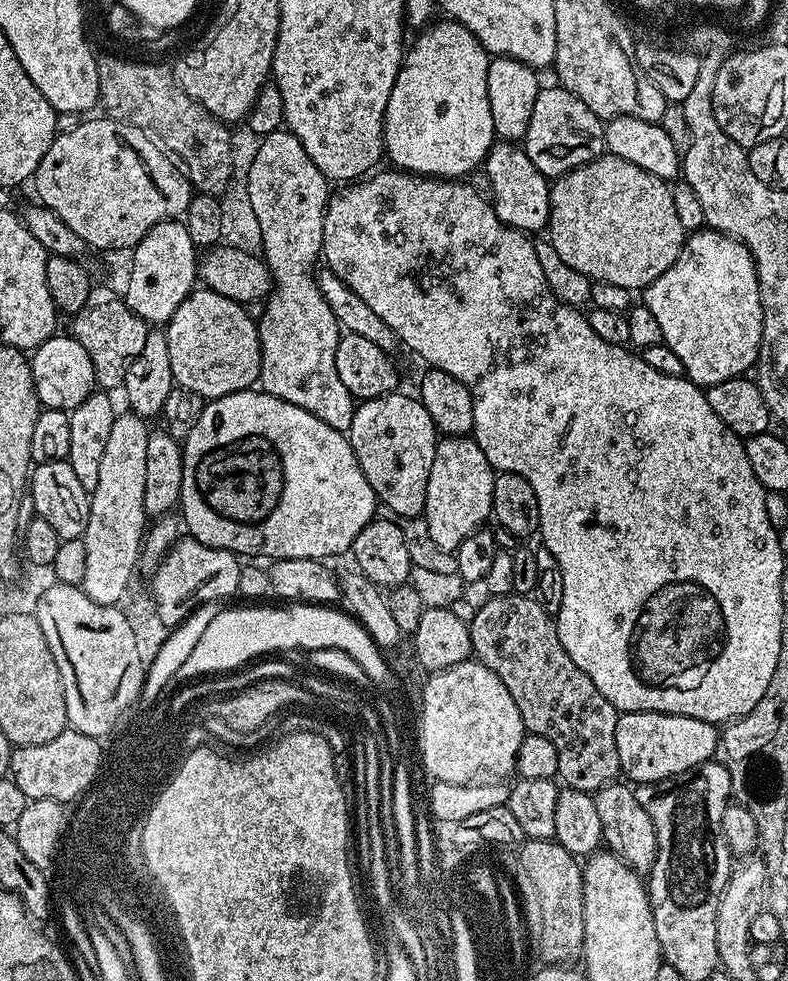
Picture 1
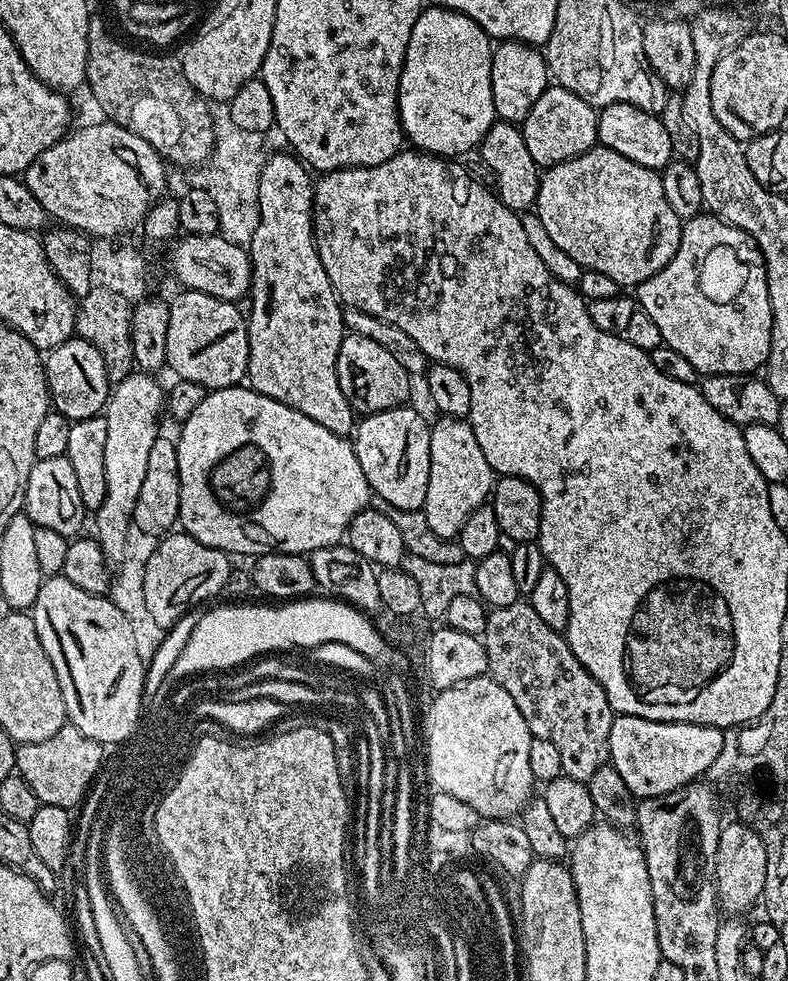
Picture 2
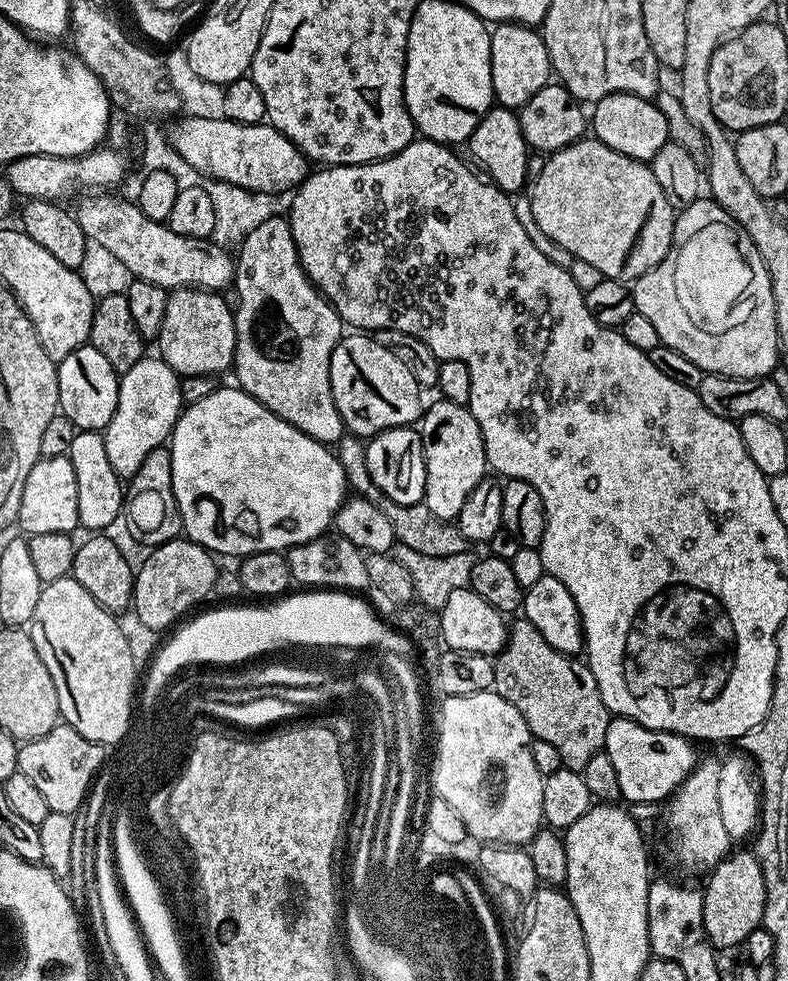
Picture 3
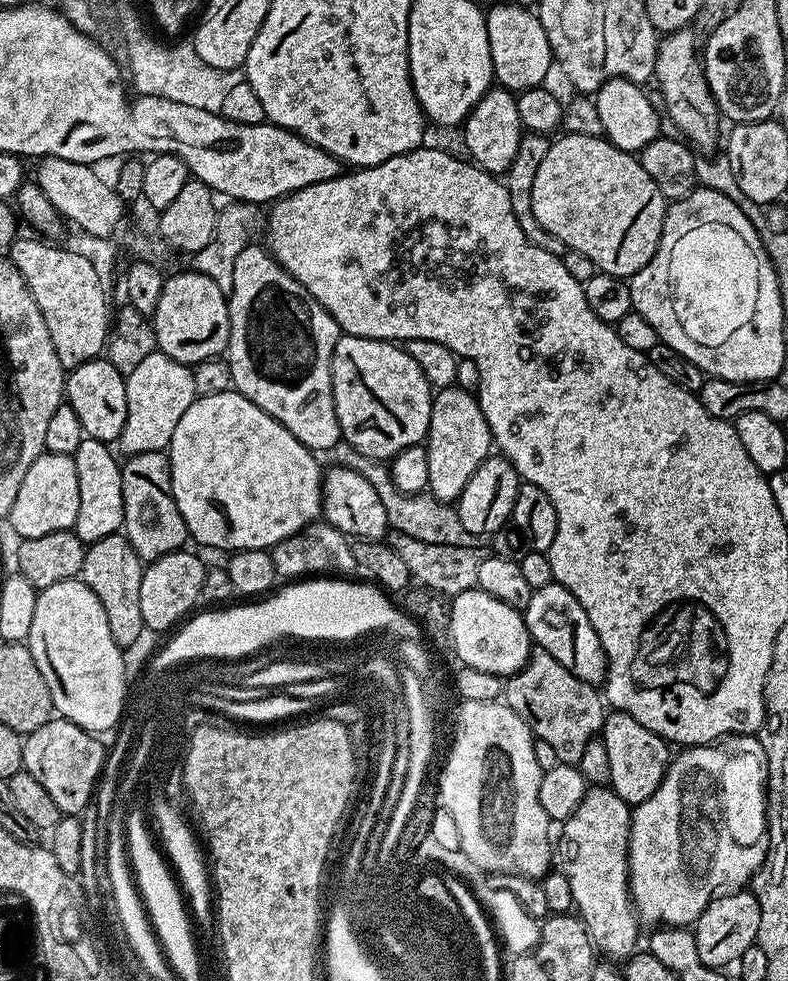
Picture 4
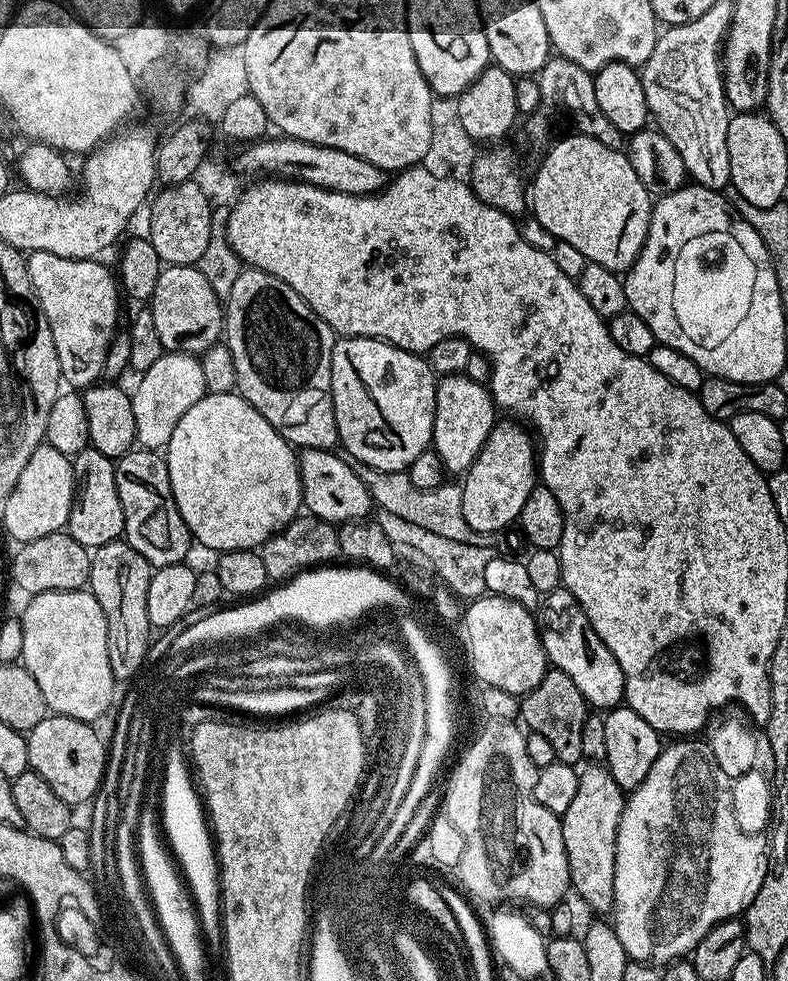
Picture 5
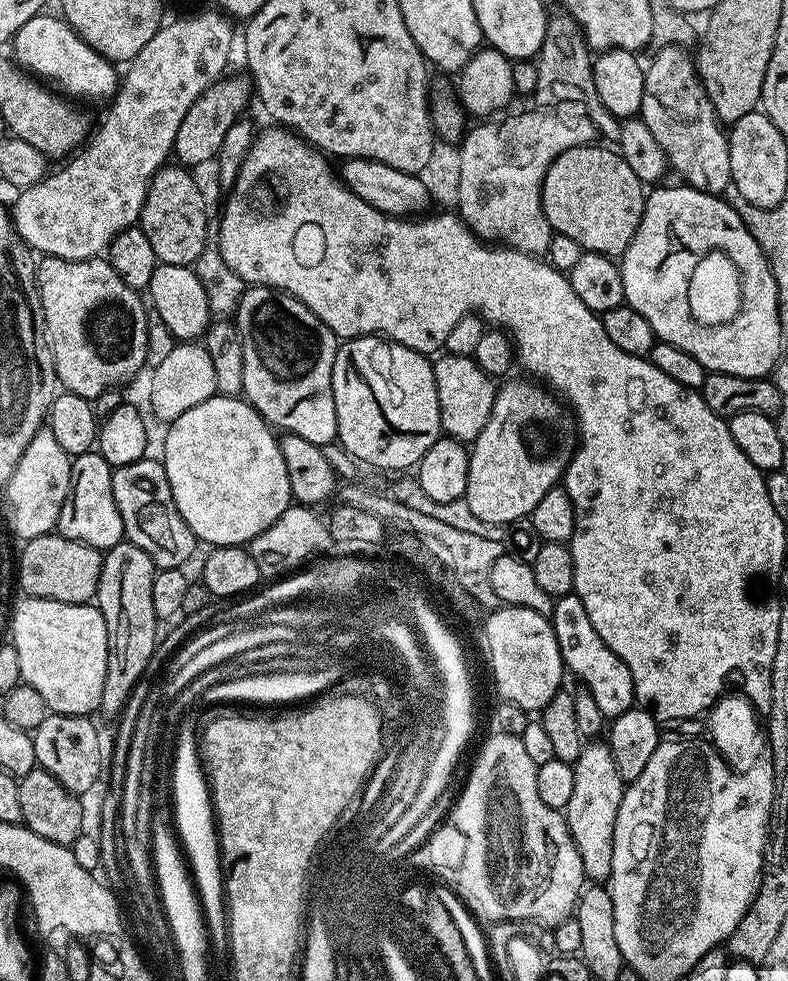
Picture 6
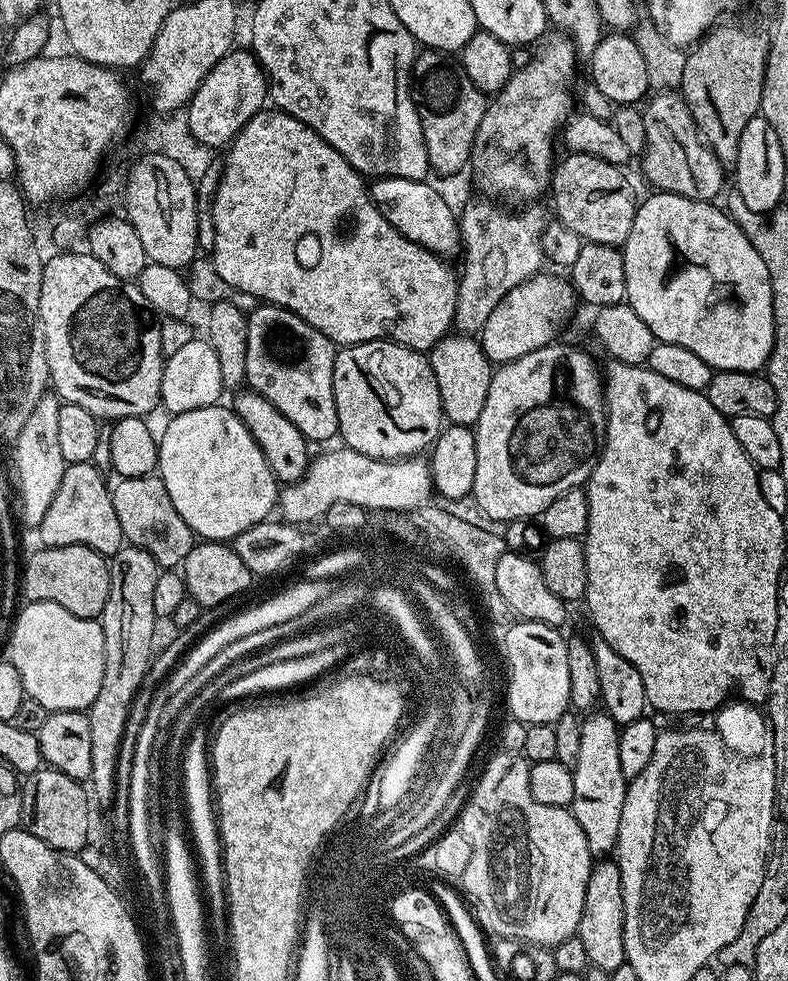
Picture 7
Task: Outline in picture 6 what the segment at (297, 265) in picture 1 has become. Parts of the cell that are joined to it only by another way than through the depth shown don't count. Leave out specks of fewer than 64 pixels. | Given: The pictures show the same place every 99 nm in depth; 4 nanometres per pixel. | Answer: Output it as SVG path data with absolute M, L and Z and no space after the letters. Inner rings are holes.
M261 284L243 290L234 315L242 338L243 399L281 433L298 434L321 446L333 443L337 434L332 371L338 337L289 292Z

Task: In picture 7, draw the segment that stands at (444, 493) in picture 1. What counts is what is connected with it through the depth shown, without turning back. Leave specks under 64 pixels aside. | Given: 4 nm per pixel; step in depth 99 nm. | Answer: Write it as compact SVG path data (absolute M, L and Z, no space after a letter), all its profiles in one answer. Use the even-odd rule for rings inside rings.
M449 334L430 349L430 359L434 370L434 378L438 382L438 394L442 402L445 421L448 424L475 425L476 420L482 414L482 406L486 406L486 390L490 390L490 382L494 371L494 365L492 361L486 358L479 339L468 334Z

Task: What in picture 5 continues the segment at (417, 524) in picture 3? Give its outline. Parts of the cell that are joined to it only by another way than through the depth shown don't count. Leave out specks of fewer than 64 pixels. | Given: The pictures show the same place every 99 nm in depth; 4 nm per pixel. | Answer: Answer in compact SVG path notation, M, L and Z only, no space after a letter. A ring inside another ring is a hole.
M346 451L339 453L342 462L362 478L372 495L372 503L379 510L390 510L390 514L399 514L405 522L416 522L424 530L430 530L434 534L442 534L444 538L454 538L456 542L466 542L466 546L482 546L492 548L494 536L491 532L474 530L470 522L466 522L466 514L462 514L462 487L459 483L445 482L438 488L430 490L417 490L414 482L408 477L407 471L383 472L374 470L374 466L366 466L366 462L358 462L354 454Z

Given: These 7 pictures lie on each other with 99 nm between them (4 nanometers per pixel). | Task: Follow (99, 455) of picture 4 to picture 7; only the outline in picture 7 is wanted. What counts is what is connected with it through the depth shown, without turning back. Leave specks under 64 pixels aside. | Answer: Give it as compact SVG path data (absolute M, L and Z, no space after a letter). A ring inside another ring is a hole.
M91 462L65 467L62 486L58 486L58 494L54 494L54 502L50 502L50 510L46 510L46 518L42 518L38 529L43 547L90 546L90 550L98 550L105 558L111 558L119 548L125 547L122 522L118 522L110 484L104 478L105 473Z

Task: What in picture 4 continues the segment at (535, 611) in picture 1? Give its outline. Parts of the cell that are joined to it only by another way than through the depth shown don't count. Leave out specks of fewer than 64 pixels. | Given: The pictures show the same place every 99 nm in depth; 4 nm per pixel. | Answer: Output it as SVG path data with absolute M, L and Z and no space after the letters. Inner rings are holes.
M541 648L529 654L522 670L507 677L502 700L514 714L518 714L518 718L522 718L522 722L526 722L536 740L546 742L554 749L561 764L579 765L586 742L597 739L604 726L605 697L593 685L570 674L562 662L550 658L550 654Z

